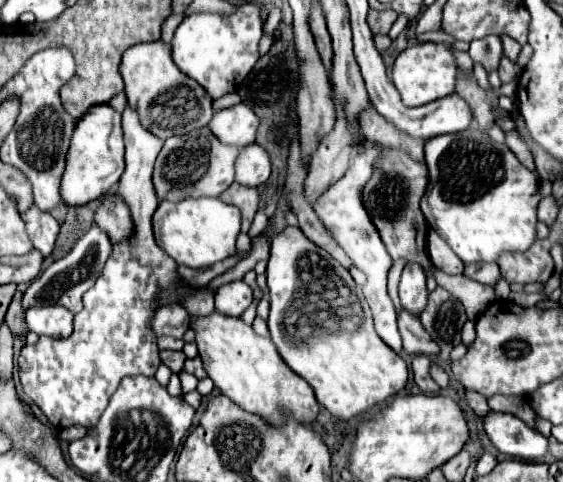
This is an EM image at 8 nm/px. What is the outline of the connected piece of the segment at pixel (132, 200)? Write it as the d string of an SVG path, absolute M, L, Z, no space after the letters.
M131 106L123 112L123 132L127 168L119 180L119 188L121 196L125 196L125 204L131 208L137 236L133 236L129 244L113 248L101 276L83 296L83 310L75 316L73 334L65 340L39 338L37 344L23 346L19 356L23 394L41 408L53 426L57 424L61 428L75 424L91 428L125 376L155 374L161 360L157 338L149 332L153 296L159 290L179 286L175 260L155 244L151 228L151 216L159 204L151 174L163 140L143 128L137 110Z

